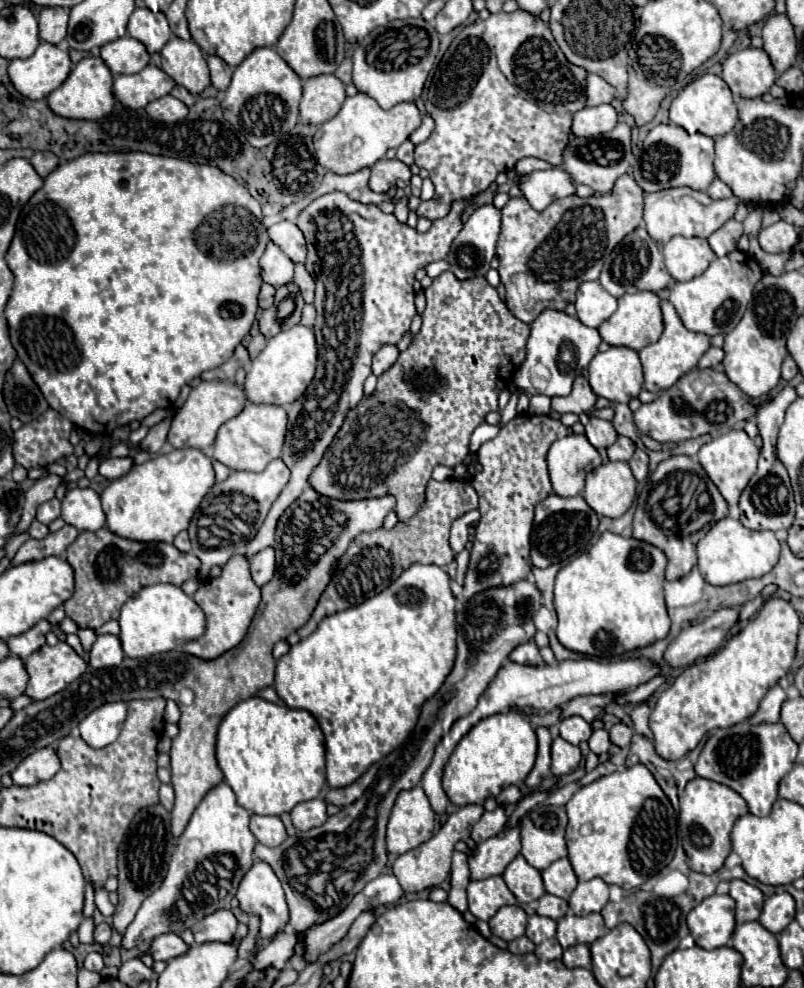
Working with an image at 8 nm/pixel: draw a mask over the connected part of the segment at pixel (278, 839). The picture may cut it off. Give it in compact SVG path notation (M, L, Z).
M252 814L250 816L250 830L258 842L262 842L264 846L270 846L270 848L280 846L288 836L286 828L278 816Z

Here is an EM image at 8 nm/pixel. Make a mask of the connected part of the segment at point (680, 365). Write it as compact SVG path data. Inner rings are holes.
M668 300L660 302L662 314L664 314L664 332L660 336L660 340L656 344L648 344L646 348L642 348L640 360L642 360L642 368L644 368L644 388L650 392L662 392L670 386L674 386L678 382L678 378L682 378L686 372L690 372L692 368L698 366L698 360L702 358L702 354L712 346L710 338L706 334L698 334L698 332L690 332L684 328L682 320L678 318L674 306Z

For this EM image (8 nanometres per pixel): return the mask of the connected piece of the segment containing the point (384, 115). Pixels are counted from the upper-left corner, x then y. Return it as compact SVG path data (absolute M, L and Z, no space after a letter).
M358 92L356 96L346 98L342 110L314 134L316 158L336 174L352 174L384 158L388 148L398 148L416 128L420 128L420 124L422 118L414 102L402 102L390 110L382 110L370 96Z

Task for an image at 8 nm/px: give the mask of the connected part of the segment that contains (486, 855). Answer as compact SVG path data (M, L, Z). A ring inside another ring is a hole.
M512 828L500 836L480 842L468 854L470 880L484 880L484 878L502 874L506 864L510 864L510 860L514 860L518 852L520 852L518 828Z

